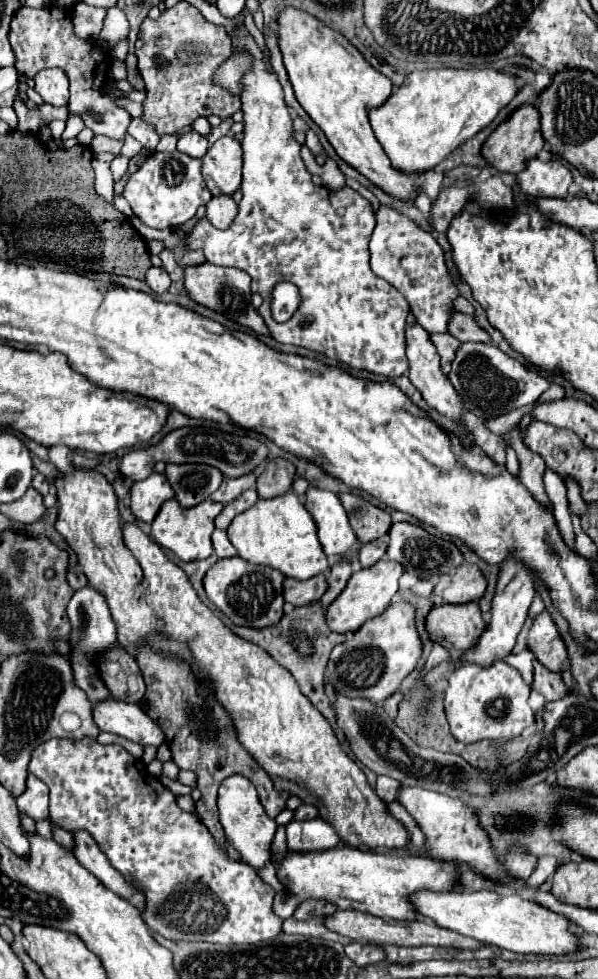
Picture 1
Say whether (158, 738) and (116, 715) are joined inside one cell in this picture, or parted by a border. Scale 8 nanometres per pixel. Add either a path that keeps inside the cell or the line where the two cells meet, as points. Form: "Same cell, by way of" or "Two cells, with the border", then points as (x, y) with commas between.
Same cell, by way of (117, 718)

